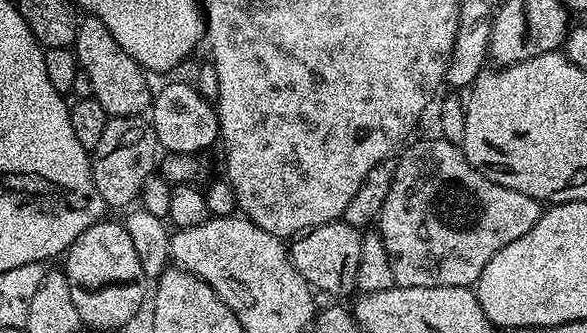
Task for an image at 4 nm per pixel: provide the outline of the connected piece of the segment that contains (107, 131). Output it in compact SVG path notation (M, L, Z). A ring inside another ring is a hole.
M110 117L107 127L103 127L103 139L99 139L99 147L91 150L91 160L95 187L99 187L102 202L106 206L129 205L132 201L134 204L140 198L143 183L155 172L159 161L159 146L152 125L141 117Z

